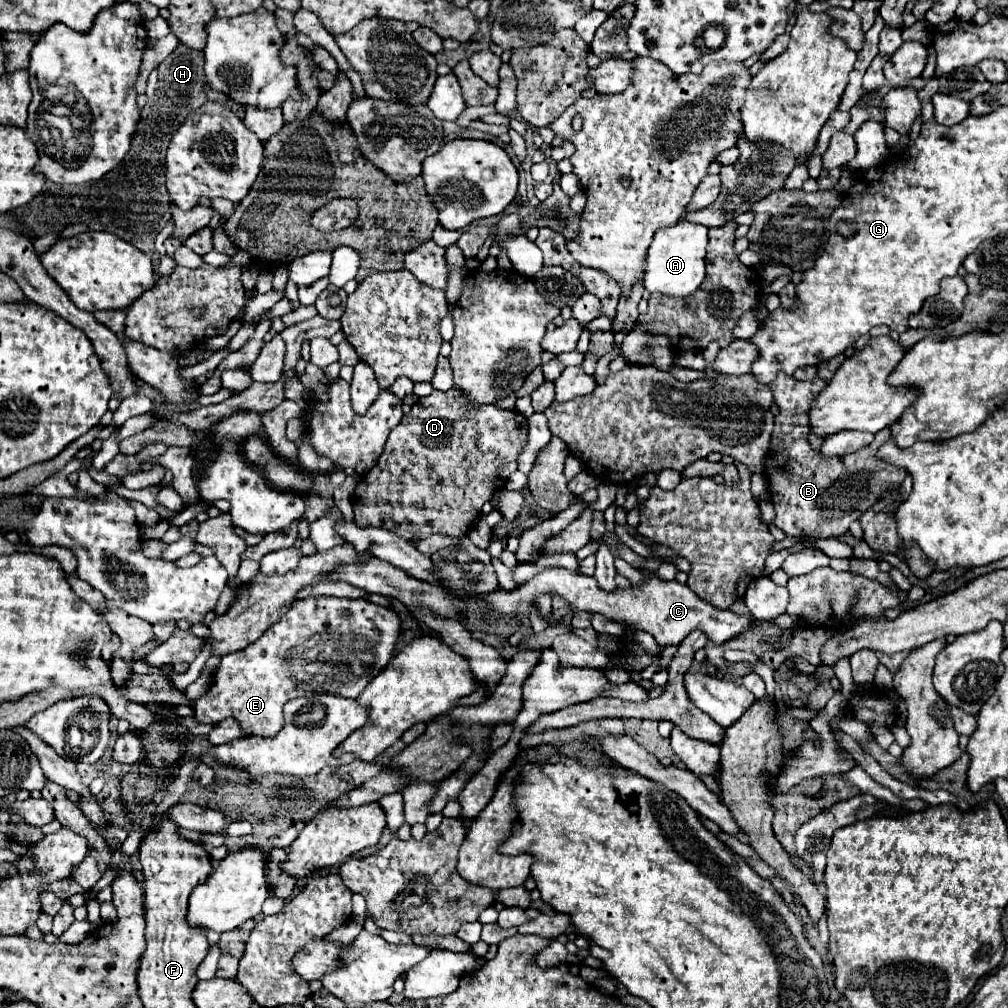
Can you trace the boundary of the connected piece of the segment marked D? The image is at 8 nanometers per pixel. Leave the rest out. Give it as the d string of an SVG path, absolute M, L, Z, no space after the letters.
M453 388L447 392L433 390L429 396L419 398L419 402L411 406L411 412L403 416L401 424L391 430L385 454L381 454L373 470L361 478L361 484L357 484L353 494L355 522L359 526L381 526L407 540L429 538L431 534L465 536L479 518L483 504L489 502L517 470L515 460L523 444L523 422L527 422L523 414L499 406L481 406L471 420L465 420Z

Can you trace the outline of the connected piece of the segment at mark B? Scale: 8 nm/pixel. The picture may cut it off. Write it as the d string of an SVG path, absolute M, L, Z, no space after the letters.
M777 374L775 382L769 384L775 402L779 406L779 414L775 416L775 432L773 432L773 440L771 440L771 454L767 458L767 466L765 466L765 478L769 480L769 490L775 492L777 496L773 498L773 506L775 506L775 518L773 524L777 528L781 528L787 536L811 536L811 538L837 538L843 536L849 530L849 524L859 520L861 514L871 508L875 502L881 500L881 496L885 496L889 490L899 488L901 482L905 480L907 472L905 470L897 470L897 466L889 466L885 462L877 462L875 458L875 450L889 440L891 430L885 428L879 434L875 434L875 442L871 446L861 448L857 454L847 454L841 458L821 458L821 452L813 452L807 436L809 436L809 406L813 402L813 398L825 388L825 380L821 378L813 378L813 380L805 380L799 382L793 376L787 374Z

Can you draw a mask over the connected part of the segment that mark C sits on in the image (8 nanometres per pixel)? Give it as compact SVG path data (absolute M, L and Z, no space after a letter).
M543 570L543 572L535 574L533 578L529 578L527 582L523 582L513 592L495 590L495 592L487 594L487 602L493 600L493 606L497 606L497 610L501 610L501 614L513 614L515 618L525 618L531 612L537 612L535 598L541 592L561 594L573 606L573 612L581 612L581 610L599 612L613 622L649 632L657 640L659 654L667 646L681 644L681 640L693 630L701 630L709 642L713 642L715 646L721 646L727 640L733 640L735 636L743 634L751 624L755 624L755 618L751 614L737 616L729 608L719 610L713 604L701 600L697 594L693 594L689 586L679 584L675 580L661 582L653 576L647 576L645 584L639 588L631 586L631 590L617 588L617 592L605 592L597 586L597 580L593 576L583 576L579 572L569 572L569 570Z

